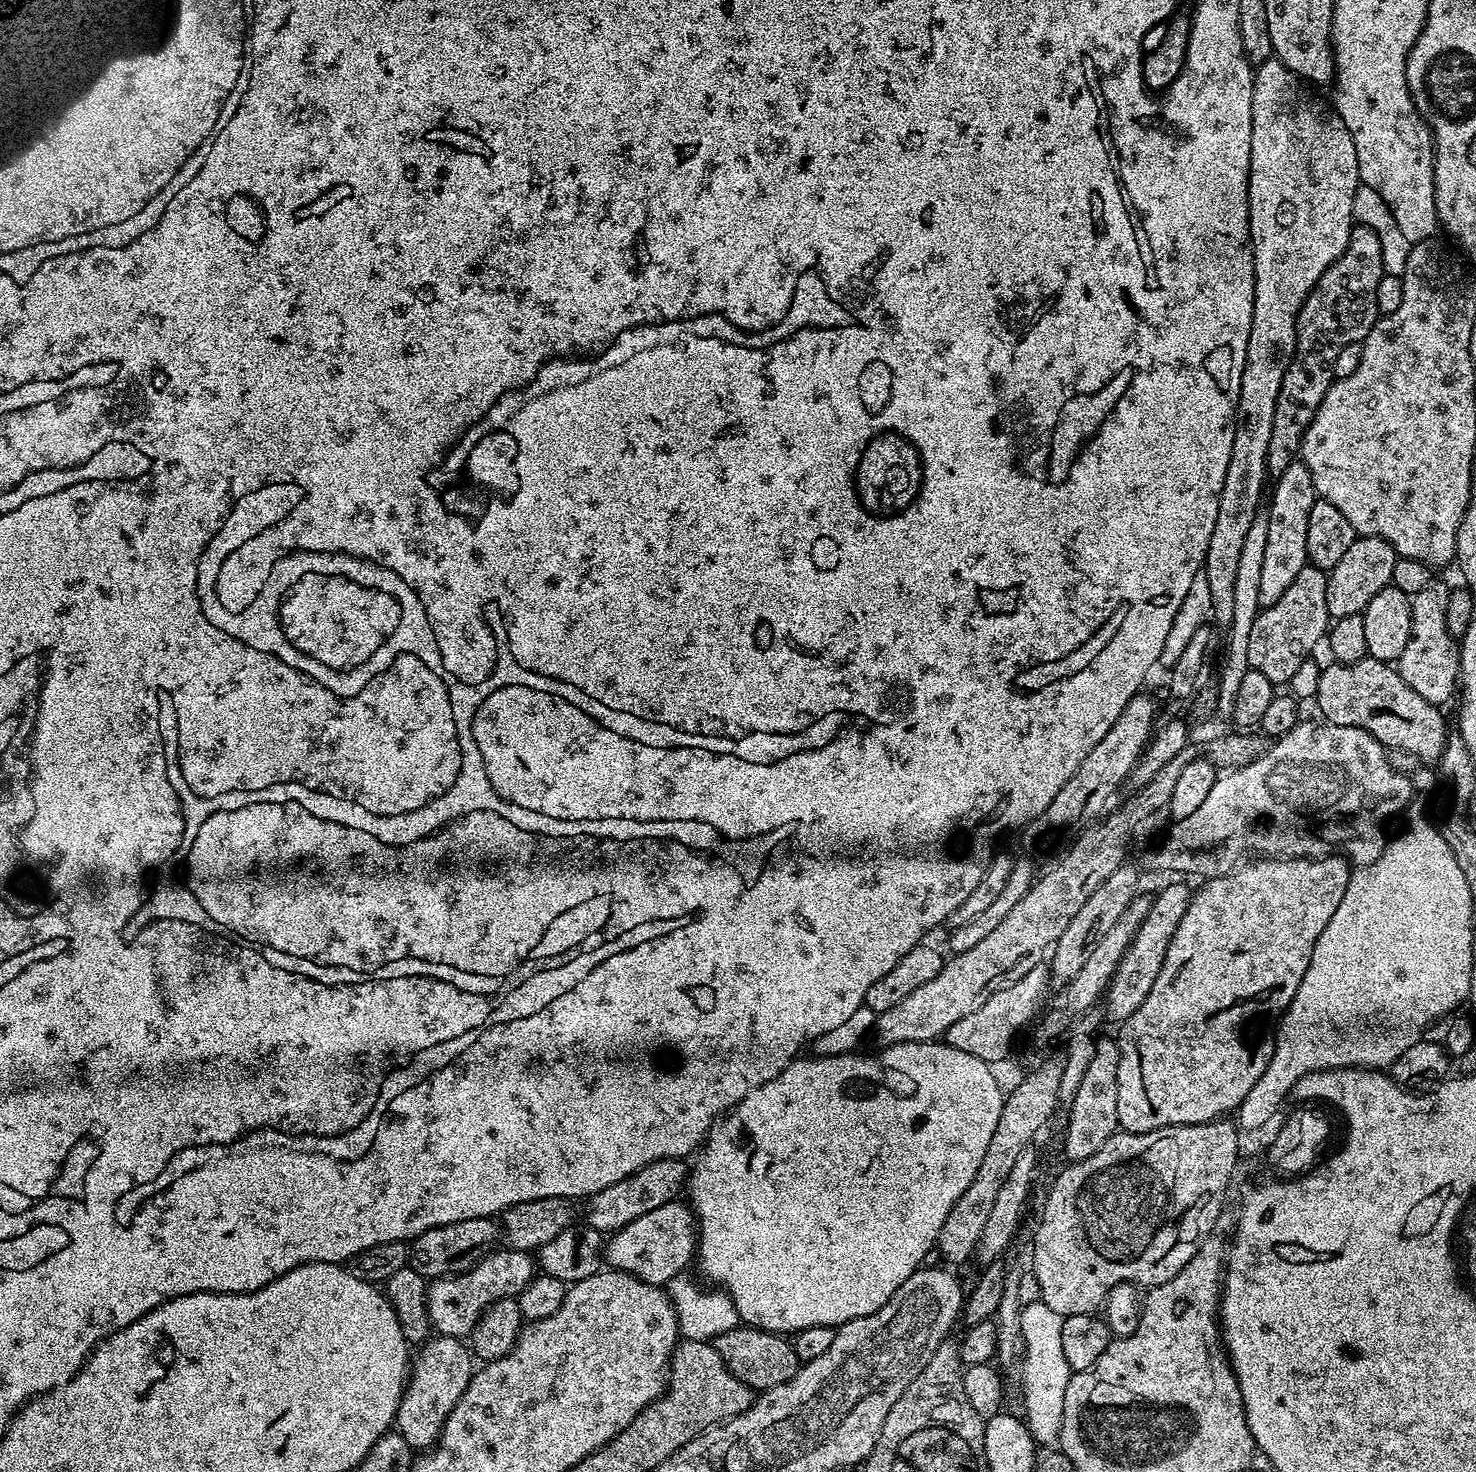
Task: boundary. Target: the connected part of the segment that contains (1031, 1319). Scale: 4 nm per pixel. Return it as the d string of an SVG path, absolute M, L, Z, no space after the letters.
M1039 1298L1033 1304L1025 1303L1020 1310L1020 1329L1024 1339L1024 1354L1020 1368L1020 1384L1024 1387L1024 1412L1030 1434L1036 1439L1041 1449L1048 1450L1059 1445L1062 1430L1062 1406L1066 1406L1066 1386L1070 1382L1073 1371L1070 1362L1066 1362L1066 1354L1062 1354L1062 1322L1060 1316L1050 1306L1046 1306Z

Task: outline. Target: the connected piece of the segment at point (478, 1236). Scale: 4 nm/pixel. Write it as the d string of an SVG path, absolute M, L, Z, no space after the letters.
M487 1216L466 1218L466 1222L450 1222L446 1226L434 1226L418 1234L408 1244L408 1267L422 1274L429 1282L445 1276L462 1275L493 1251L501 1236L501 1225Z

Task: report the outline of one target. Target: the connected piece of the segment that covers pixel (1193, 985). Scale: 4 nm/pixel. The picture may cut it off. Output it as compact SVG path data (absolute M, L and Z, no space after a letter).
M1322 856L1319 860L1256 858L1239 865L1229 876L1204 880L1201 888L1197 887L1193 891L1190 906L1182 922L1178 922L1174 938L1170 938L1170 950L1166 950L1166 962L1162 962L1162 970L1158 970L1158 978L1154 978L1154 987L1150 989L1150 994L1146 994L1146 1002L1142 1002L1142 1006L1138 1006L1138 1010L1134 1010L1134 1014L1130 1014L1130 1018L1118 1028L1120 1032L1118 1118L1119 1127L1123 1131L1153 1132L1165 1126L1205 1124L1211 1120L1227 1117L1239 1109L1242 1098L1246 1098L1246 1094L1250 1094L1251 1088L1254 1087L1254 1082L1262 1078L1262 1070L1266 1070L1274 1054L1276 1045L1274 1029L1284 1009L1290 1006L1302 978L1306 978L1306 966L1310 966L1310 954L1314 954L1314 942L1318 942L1318 934L1326 930L1326 922L1334 918L1334 910L1338 910L1338 902L1342 902L1342 894L1346 894L1346 886L1352 874L1353 869L1343 856Z

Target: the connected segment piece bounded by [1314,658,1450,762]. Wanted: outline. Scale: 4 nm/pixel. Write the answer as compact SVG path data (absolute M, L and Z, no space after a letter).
M1365 658L1353 664L1332 662L1329 665L1321 671L1314 699L1327 723L1366 730L1366 734L1373 736L1385 749L1401 748L1421 762L1439 761L1450 734L1440 713L1443 711L1426 702L1422 694L1414 694L1391 663Z

